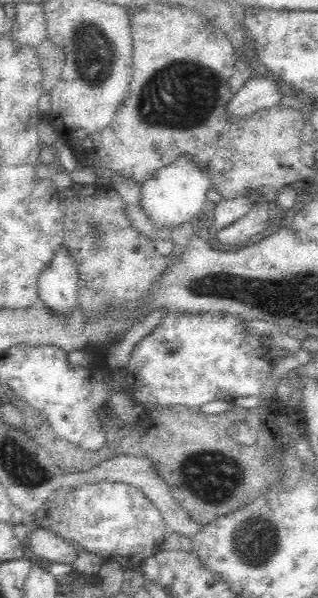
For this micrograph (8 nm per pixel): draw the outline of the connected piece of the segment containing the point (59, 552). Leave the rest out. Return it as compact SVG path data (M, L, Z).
M41 527L31 535L31 539L28 541L30 541L31 551L47 563L57 562L72 565L81 551L73 543L66 542L62 537Z

